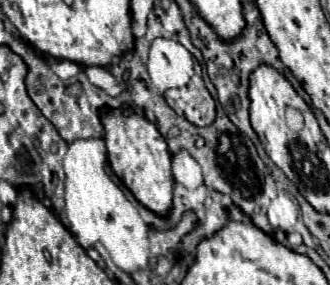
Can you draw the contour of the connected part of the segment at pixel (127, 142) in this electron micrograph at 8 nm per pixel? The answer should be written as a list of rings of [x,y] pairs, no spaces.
[[[109,110],[101,116],[105,126],[105,144],[111,170],[121,182],[133,192],[133,196],[147,208],[153,210],[159,218],[165,218],[173,206],[173,172],[171,172],[171,152],[165,144],[165,138],[159,134],[157,126],[147,118],[123,112]]]

